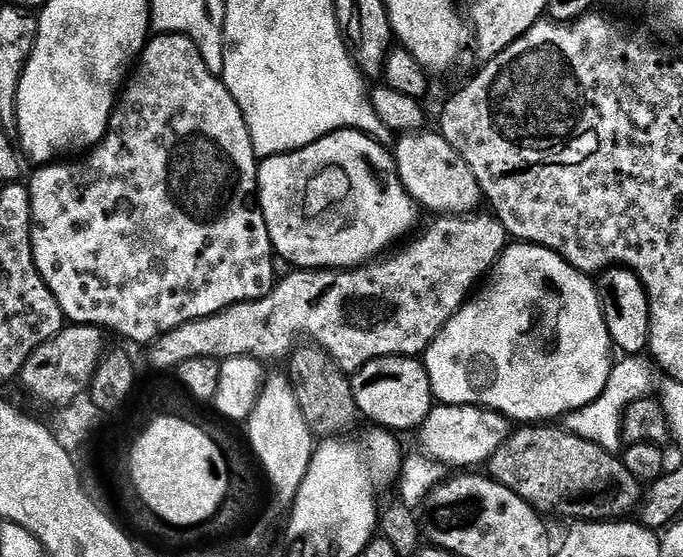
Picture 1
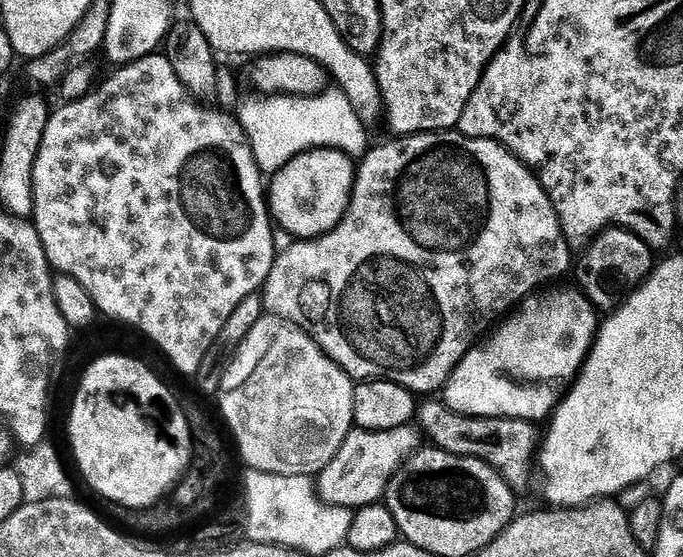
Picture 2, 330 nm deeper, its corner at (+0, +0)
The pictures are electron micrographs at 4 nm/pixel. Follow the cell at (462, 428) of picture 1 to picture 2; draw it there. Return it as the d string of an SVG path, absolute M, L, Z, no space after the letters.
M412 426L381 432L349 432L342 446L336 451L335 458L319 473L319 496L325 502L353 510L383 501L392 475L421 447L420 440L422 441L421 433Z

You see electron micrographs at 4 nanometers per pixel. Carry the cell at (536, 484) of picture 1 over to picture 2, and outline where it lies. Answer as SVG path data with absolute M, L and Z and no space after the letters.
M439 399L425 400L428 401L425 404L423 401L418 408L418 424L420 420L423 435L427 439L429 436L435 447L441 452L486 462L512 487L513 492L523 494L527 490L528 479L532 476L532 467L537 467L538 449L542 444L541 433L536 433L537 425L533 421L515 420L509 416L464 416L453 412Z

